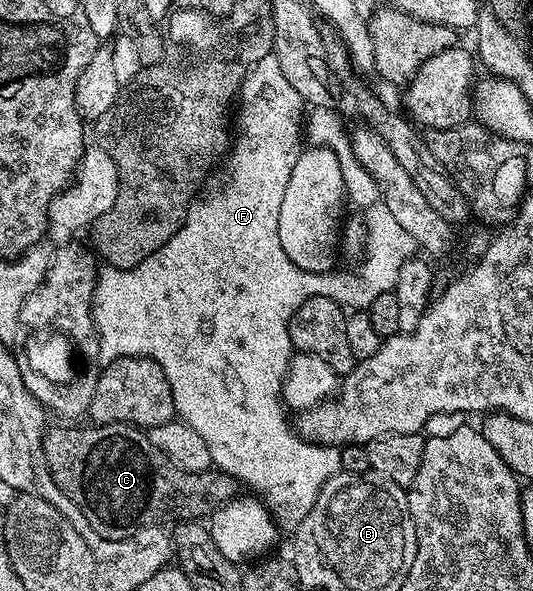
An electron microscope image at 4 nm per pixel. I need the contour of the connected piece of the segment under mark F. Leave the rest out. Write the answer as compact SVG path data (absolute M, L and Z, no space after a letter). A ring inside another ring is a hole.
M273 54L260 58L260 62L256 62L256 66L250 68L250 73L244 78L240 89L241 100L242 105L239 108L237 105L236 116L238 112L238 124L242 129L236 132L233 137L232 147L229 149L228 159L225 161L225 164L227 163L226 173L214 185L211 183L205 189L205 192L207 191L206 196L204 192L191 203L178 232L172 238L168 238L168 242L164 242L164 246L157 248L148 258L140 261L135 268L106 266L97 273L92 301L92 328L93 331L98 333L97 355L103 356L103 361L119 360L125 356L147 356L149 360L155 360L168 378L168 386L172 390L177 419L188 426L192 426L192 430L196 430L196 434L200 434L200 438L204 438L204 442L208 442L208 454L211 461L216 462L217 471L227 472L232 479L238 481L239 485L246 487L247 484L248 487L252 488L250 490L261 497L268 505L271 517L279 529L297 530L304 522L304 518L308 518L312 506L316 506L316 498L320 494L320 490L324 490L326 483L337 472L342 471L342 454L337 447L329 444L316 444L312 440L304 439L303 436L298 435L291 417L290 420L286 417L288 409L282 399L282 382L290 368L290 357L295 351L295 346L290 341L292 314L296 314L296 310L300 310L300 306L309 296L333 296L335 298L350 296L351 305L349 307L351 309L369 309L372 298L380 298L380 294L394 291L404 262L415 259L419 246L412 238L412 234L408 234L408 230L404 230L404 226L400 226L400 222L396 222L392 210L388 210L386 204L379 202L365 209L364 212L366 238L364 255L360 260L362 276L353 276L350 272L338 273L338 270L329 272L300 270L300 266L296 266L292 262L292 258L288 258L288 254L284 254L284 246L280 246L280 230L278 227L280 226L280 205L282 205L284 199L284 189L288 187L288 178L292 178L292 166L296 166L296 158L304 150L304 112L302 116L304 102L300 98L300 94L296 94L292 82L288 82L288 78L284 78L284 70L280 70L280 62Z

